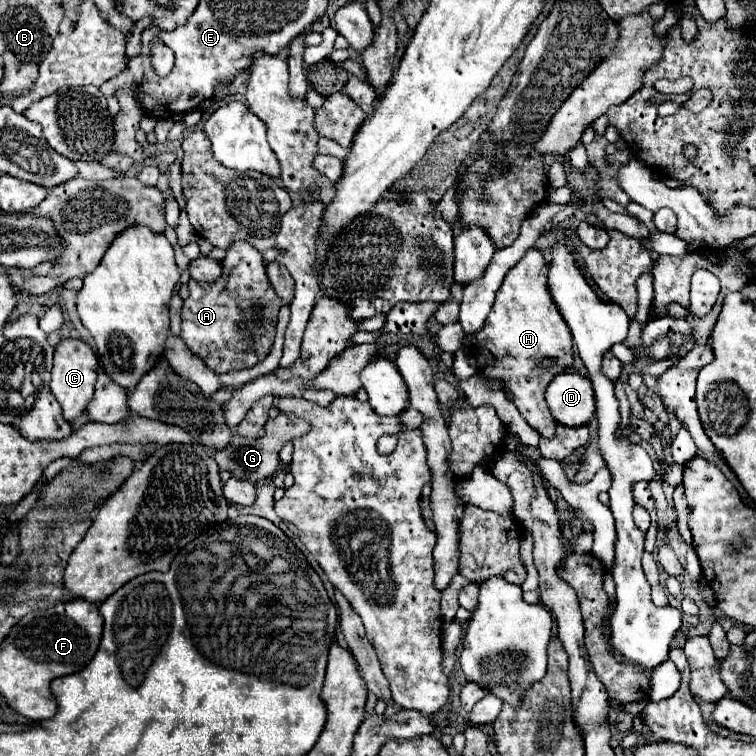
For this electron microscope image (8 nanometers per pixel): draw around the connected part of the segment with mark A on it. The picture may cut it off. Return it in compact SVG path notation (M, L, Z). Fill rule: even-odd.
M235 241L227 249L227 257L221 261L221 267L223 275L215 283L189 281L189 297L183 301L181 311L181 339L215 373L253 367L255 363L263 361L273 345L277 313L281 307L281 299L277 299L275 289L265 275L263 255L251 245ZM257 301L263 305L265 325L261 325L261 331L253 331L255 339L253 343L249 343L247 333L243 333L245 329L249 329L249 323L245 319L249 307Z

